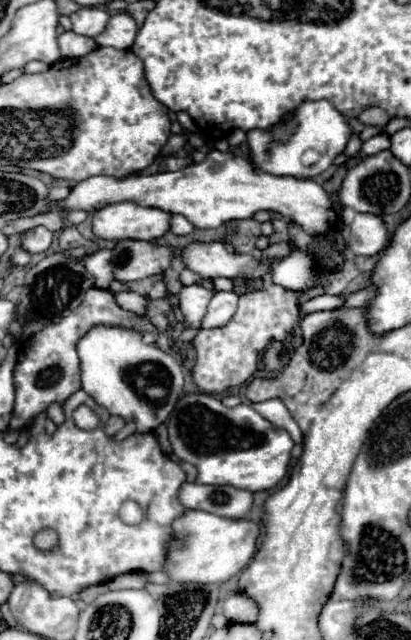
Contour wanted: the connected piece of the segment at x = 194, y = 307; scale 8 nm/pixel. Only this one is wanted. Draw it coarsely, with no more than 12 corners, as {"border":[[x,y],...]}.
{"border":[[181,287],[179,307],[185,327],[199,327],[215,291]]}

